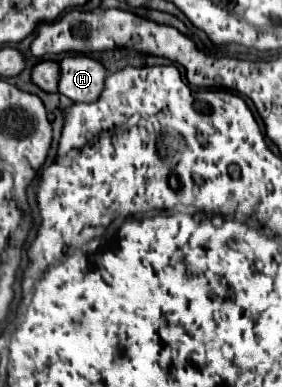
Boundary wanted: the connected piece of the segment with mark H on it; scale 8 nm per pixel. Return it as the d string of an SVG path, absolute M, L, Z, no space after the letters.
M67 56L61 62L59 92L73 102L95 102L107 78L103 64L89 56Z

